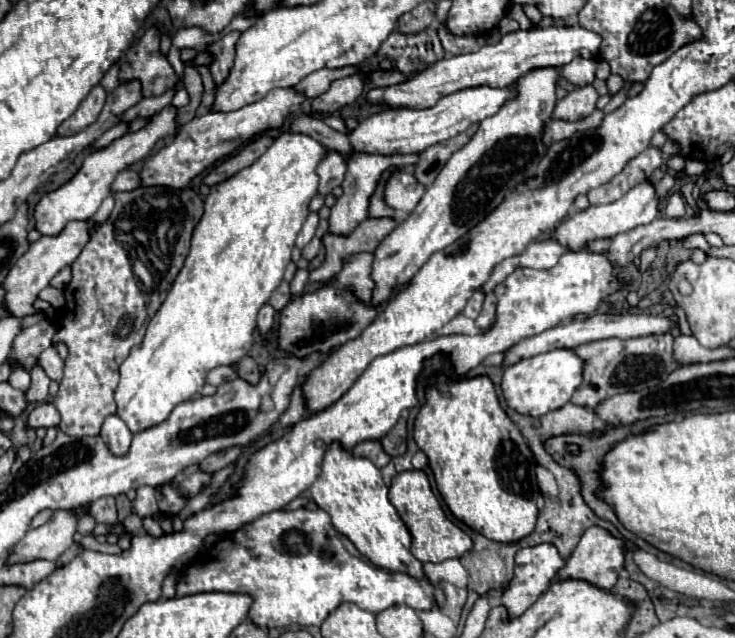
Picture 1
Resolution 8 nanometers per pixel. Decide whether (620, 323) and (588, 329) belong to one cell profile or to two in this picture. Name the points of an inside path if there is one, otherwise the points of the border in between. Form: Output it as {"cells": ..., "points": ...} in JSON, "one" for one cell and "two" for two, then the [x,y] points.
{"cells":"one","points":[[602,328]]}

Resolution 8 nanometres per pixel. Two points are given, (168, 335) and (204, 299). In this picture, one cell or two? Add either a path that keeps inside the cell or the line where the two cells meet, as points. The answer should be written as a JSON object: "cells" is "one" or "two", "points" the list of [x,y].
{"cells":"one","points":[[181,336]]}

